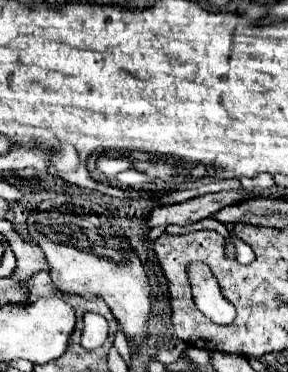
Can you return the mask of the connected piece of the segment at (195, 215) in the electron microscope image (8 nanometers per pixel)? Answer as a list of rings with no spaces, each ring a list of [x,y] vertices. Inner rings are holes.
[[[236,189],[236,191],[220,191],[220,193],[210,193],[210,195],[202,195],[202,197],[194,197],[188,199],[184,203],[176,203],[176,205],[164,205],[164,207],[156,207],[150,217],[148,217],[148,227],[160,227],[160,225],[190,225],[196,223],[200,219],[212,217],[216,211],[220,211],[222,207],[234,205],[238,201],[244,201],[248,197],[256,197],[256,193],[248,193],[244,189]]]

